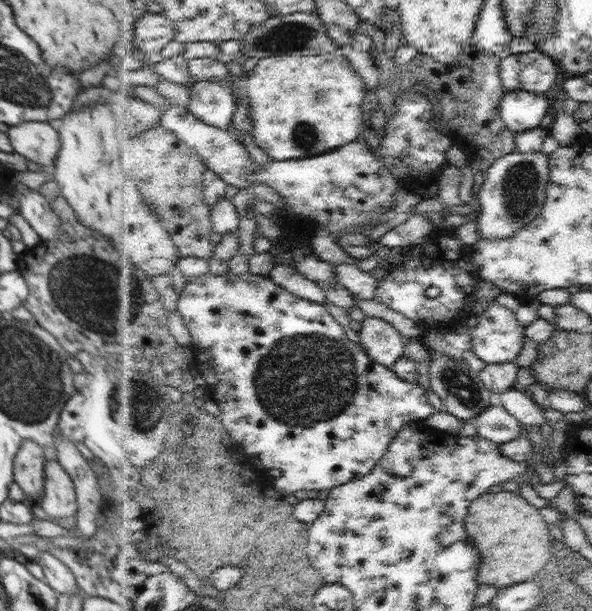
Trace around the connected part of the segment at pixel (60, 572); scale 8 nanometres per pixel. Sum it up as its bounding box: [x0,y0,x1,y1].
[33,552,78,594]

